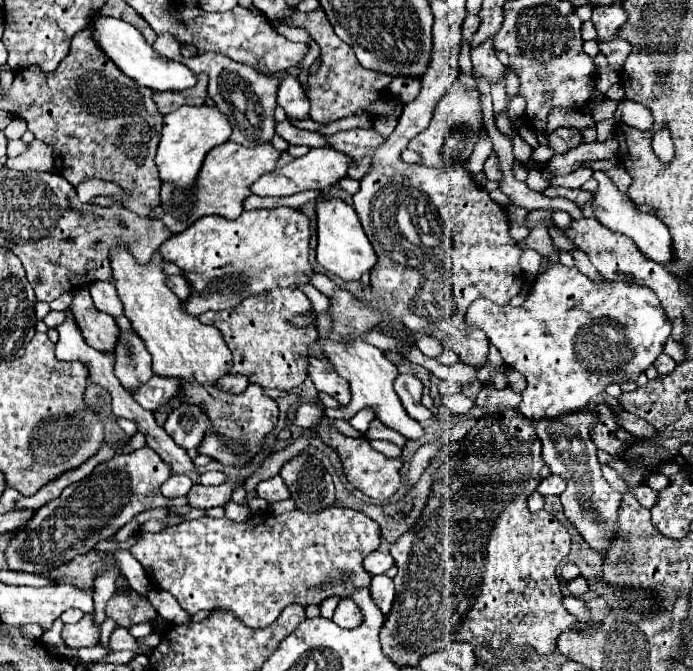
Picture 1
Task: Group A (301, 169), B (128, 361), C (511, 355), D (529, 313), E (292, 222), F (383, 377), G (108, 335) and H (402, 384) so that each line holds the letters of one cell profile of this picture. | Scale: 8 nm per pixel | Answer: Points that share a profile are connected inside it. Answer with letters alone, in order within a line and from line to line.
A
B
C D
E
F
G
H

